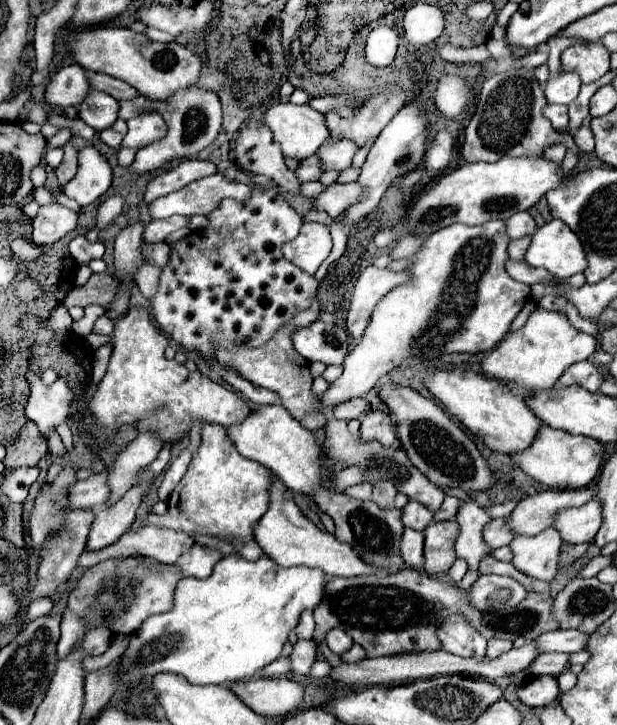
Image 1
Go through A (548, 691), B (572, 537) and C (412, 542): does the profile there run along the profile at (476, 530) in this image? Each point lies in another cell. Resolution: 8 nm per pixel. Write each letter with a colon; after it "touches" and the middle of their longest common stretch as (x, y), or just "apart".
A: apart
B: apart
C: apart

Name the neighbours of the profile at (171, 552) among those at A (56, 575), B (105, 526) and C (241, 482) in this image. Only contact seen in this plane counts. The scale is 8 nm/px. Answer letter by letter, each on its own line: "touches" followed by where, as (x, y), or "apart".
A: touches (80, 556)
B: touches (108, 545)
C: touches (162, 526)

